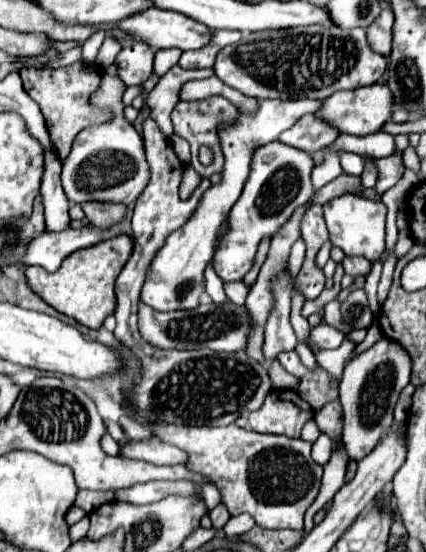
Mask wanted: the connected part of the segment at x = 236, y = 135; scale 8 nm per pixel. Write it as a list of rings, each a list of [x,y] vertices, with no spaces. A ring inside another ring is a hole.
[[[264,99],[258,101],[258,109],[254,113],[246,113],[238,109],[238,117],[232,123],[218,125],[220,147],[224,153],[222,181],[218,185],[212,185],[202,195],[192,217],[180,229],[176,229],[176,233],[168,237],[168,243],[156,255],[156,261],[152,261],[152,269],[148,271],[148,277],[140,293],[140,299],[146,305],[156,307],[158,311],[194,309],[200,305],[200,297],[204,293],[204,269],[214,257],[214,245],[216,245],[216,237],[220,237],[220,227],[244,189],[256,149],[276,141],[282,131],[290,129],[302,115],[314,113],[318,107],[320,101],[308,101],[308,99],[300,99],[300,101]]]

